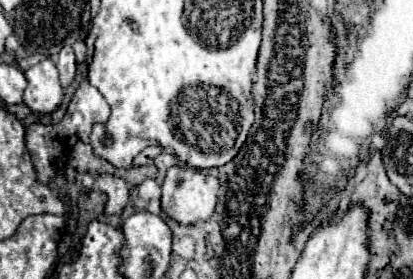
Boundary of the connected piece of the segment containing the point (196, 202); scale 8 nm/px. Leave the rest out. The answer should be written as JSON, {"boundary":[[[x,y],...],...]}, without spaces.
{"boundary":[[[173,165],[163,181],[163,197],[161,197],[161,207],[163,211],[177,219],[183,225],[191,225],[197,221],[207,221],[213,211],[215,211],[215,203],[217,203],[217,193],[219,193],[219,179],[213,175],[205,175],[199,169],[193,167],[181,167],[181,165]]]}

